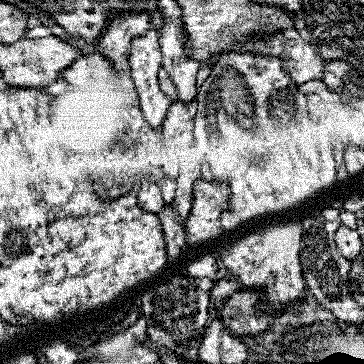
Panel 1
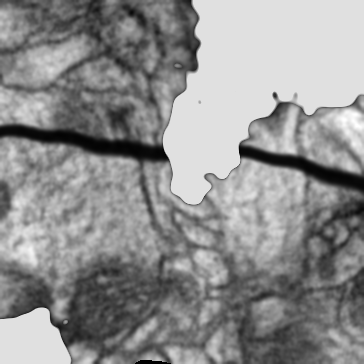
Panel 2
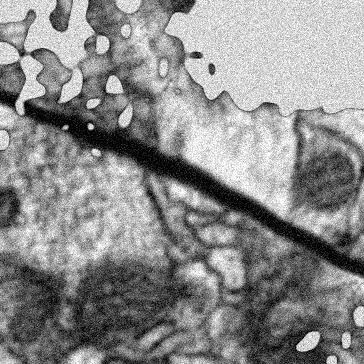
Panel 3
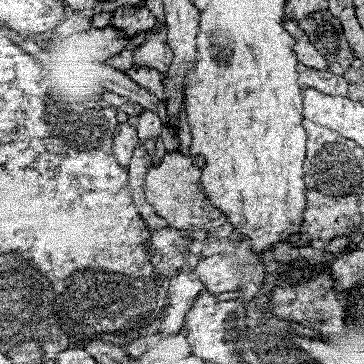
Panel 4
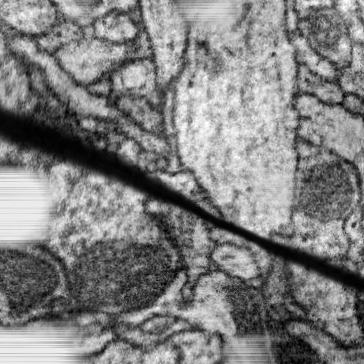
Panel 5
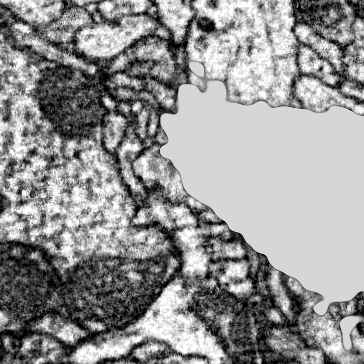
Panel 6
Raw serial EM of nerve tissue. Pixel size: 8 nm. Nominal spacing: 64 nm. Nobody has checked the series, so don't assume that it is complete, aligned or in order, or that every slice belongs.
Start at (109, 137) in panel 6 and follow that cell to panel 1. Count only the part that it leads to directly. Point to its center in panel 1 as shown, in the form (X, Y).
(150, 198)

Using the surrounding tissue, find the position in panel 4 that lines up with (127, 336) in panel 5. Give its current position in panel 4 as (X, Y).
(115, 361)

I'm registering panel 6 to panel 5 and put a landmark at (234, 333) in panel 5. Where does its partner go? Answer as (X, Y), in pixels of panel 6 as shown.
(223, 360)

